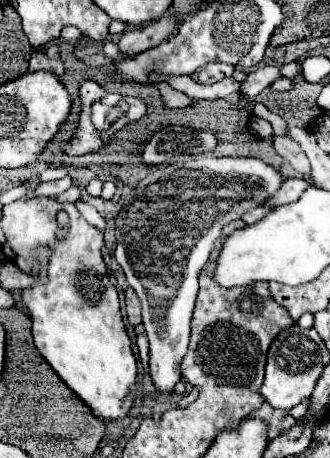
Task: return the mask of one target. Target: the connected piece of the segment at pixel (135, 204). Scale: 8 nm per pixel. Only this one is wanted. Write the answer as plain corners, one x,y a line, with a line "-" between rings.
210,154
192,156
184,162
170,164
148,174
138,186
124,198
122,210
116,216
116,262
122,266
128,284
140,298
142,322
150,340
150,378
158,394
170,396
180,382
180,362
188,350
190,318
198,294
198,274
208,262
216,238
222,234
222,226
240,220
240,216
260,206
270,198
286,178
272,166
258,158
216,158

